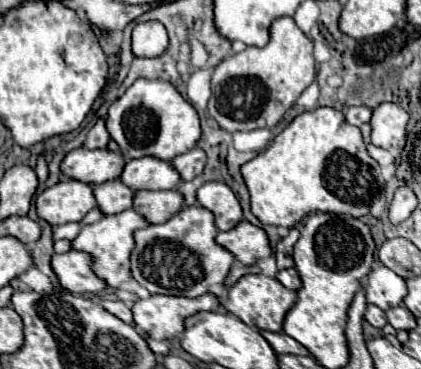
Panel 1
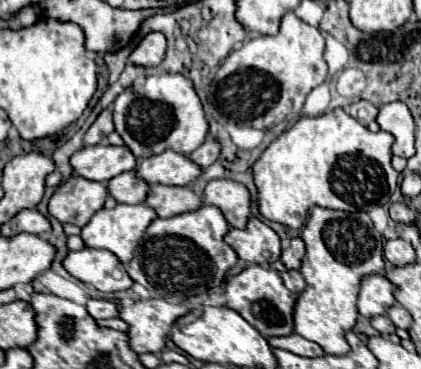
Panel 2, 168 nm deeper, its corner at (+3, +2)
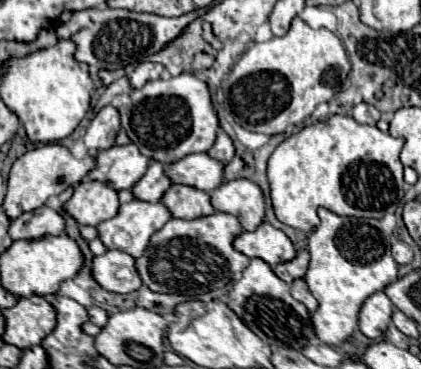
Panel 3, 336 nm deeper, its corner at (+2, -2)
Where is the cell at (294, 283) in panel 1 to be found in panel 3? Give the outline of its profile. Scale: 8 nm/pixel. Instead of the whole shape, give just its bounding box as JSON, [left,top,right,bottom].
[290,278,318,312]

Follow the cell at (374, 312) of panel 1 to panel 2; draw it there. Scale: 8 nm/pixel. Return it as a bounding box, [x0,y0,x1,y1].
[371,316,395,336]

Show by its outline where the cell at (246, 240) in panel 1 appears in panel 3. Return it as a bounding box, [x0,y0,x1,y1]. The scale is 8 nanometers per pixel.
[234,222,296,268]

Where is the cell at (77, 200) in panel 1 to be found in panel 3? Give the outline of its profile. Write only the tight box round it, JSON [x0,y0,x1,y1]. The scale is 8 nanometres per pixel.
[64,180,118,226]

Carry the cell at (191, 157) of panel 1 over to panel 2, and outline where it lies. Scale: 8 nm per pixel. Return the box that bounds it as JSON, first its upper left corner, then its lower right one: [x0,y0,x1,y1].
[189,138,221,168]

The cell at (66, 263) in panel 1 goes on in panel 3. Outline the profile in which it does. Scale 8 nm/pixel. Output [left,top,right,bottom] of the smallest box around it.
[92,250,142,294]

